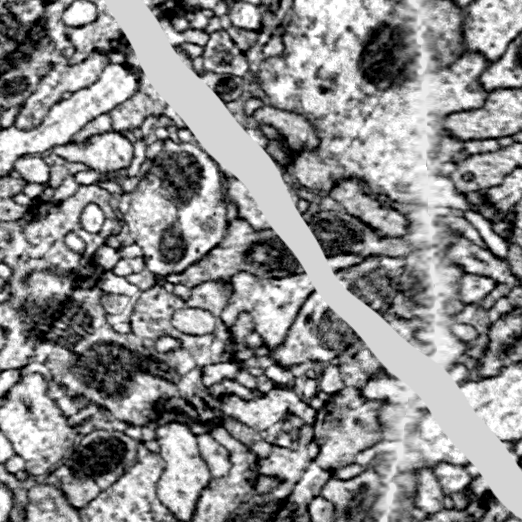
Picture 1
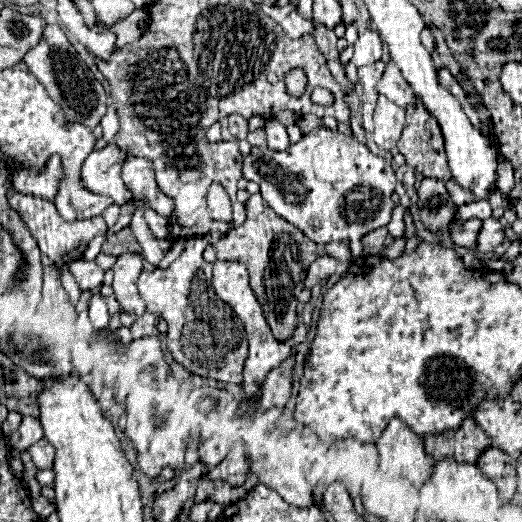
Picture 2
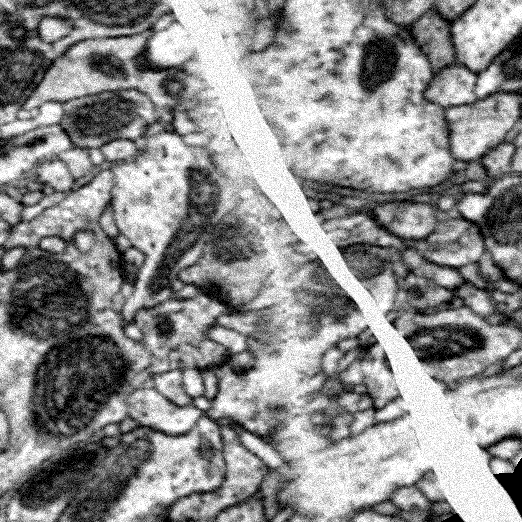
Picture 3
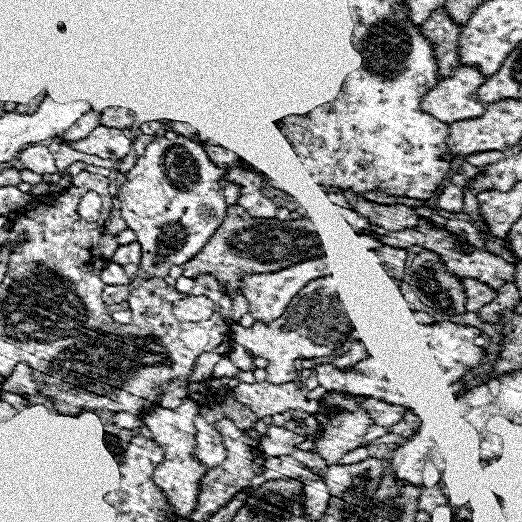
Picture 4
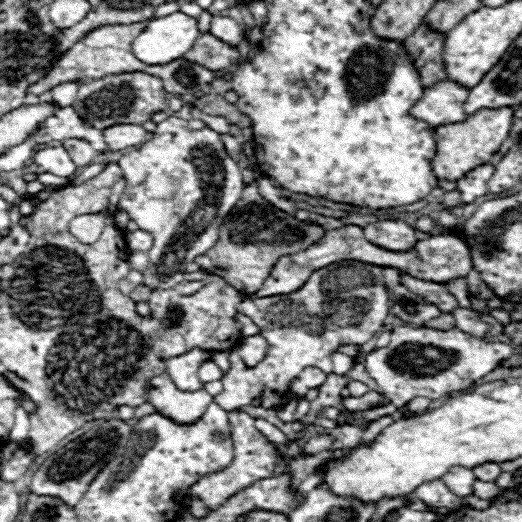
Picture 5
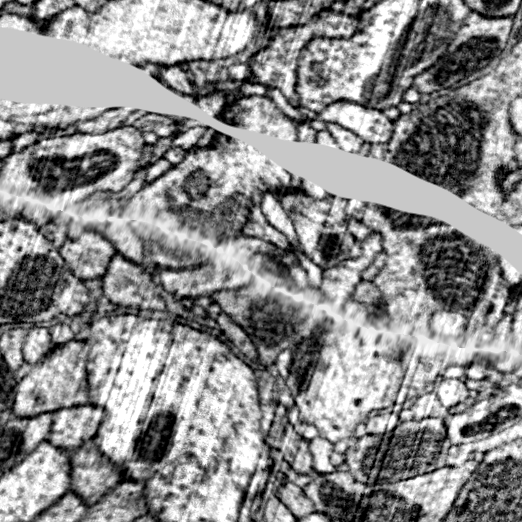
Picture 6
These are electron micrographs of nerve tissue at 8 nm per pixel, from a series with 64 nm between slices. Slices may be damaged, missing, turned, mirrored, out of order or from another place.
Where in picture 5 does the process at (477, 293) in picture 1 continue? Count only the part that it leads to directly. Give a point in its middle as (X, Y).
(437, 293)

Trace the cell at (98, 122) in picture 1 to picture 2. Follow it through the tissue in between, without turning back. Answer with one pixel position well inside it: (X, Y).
(395, 89)

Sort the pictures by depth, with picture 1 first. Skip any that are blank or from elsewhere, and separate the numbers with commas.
1, 4, 2, 5, 3, 6

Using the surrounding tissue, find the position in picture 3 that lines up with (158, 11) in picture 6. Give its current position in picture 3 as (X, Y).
(355, 488)

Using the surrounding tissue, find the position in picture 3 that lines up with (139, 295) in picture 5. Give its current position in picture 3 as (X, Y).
(128, 311)

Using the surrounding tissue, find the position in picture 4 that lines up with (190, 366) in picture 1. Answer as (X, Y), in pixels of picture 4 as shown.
(190, 354)

